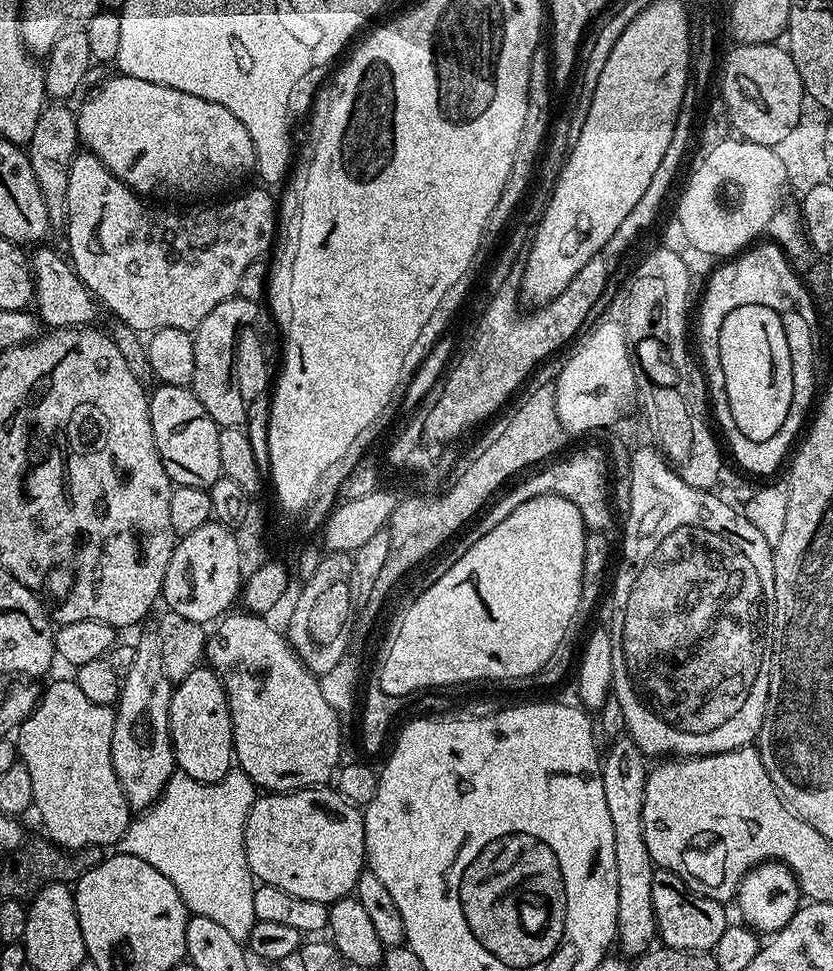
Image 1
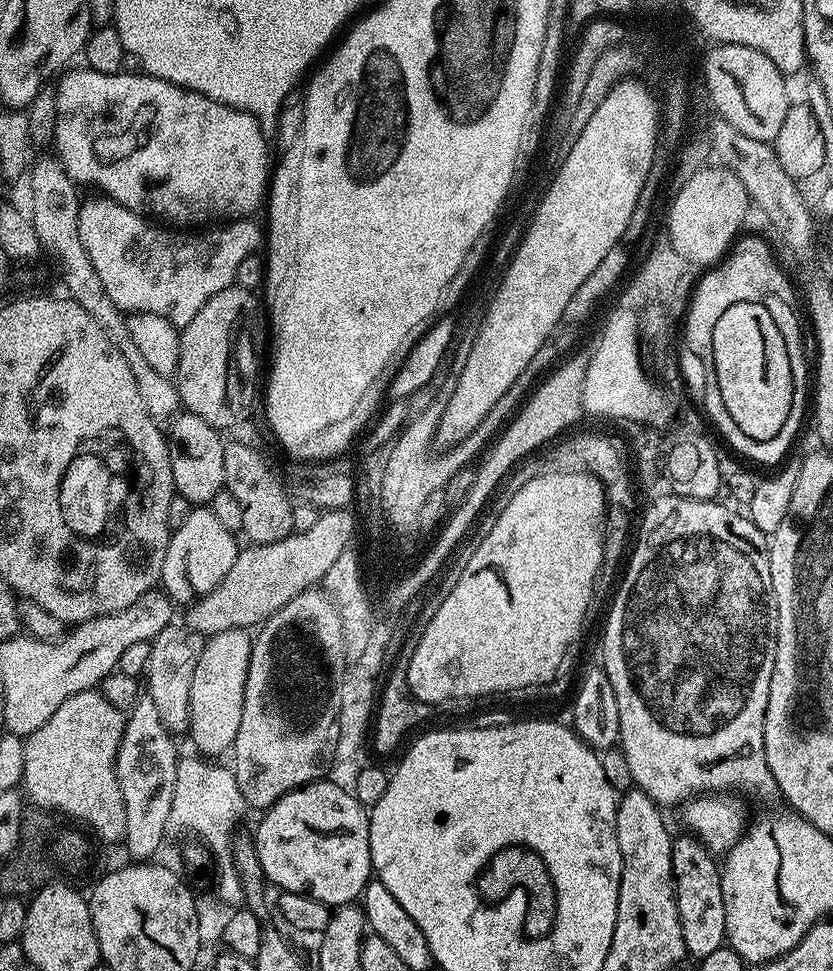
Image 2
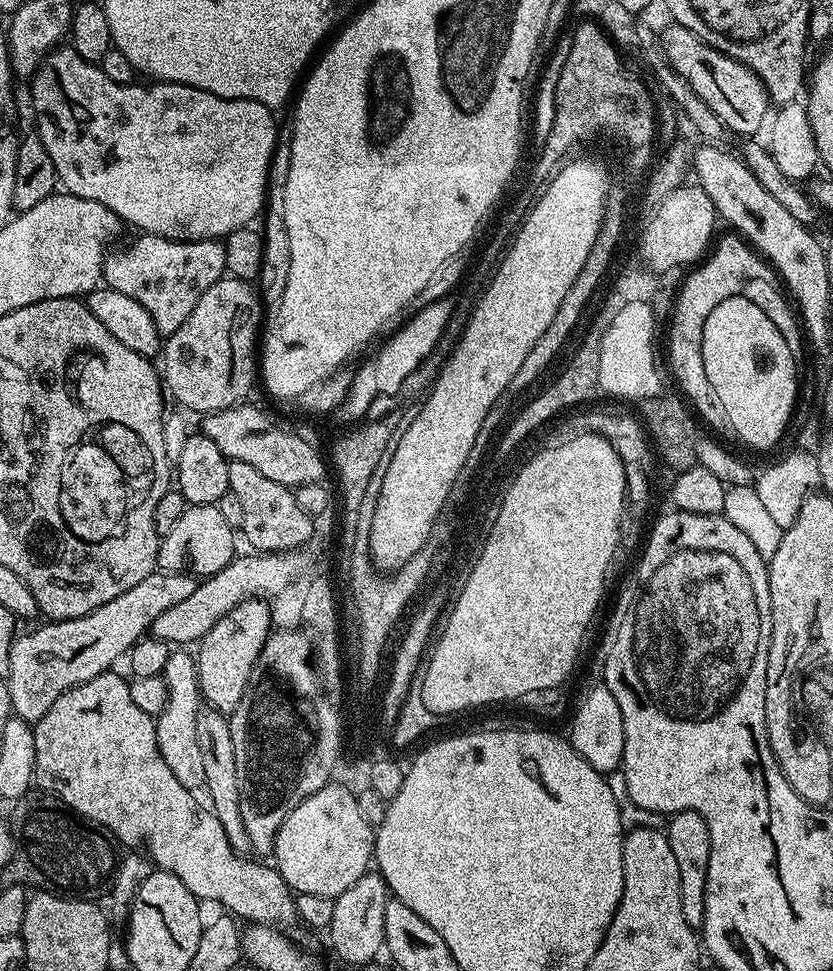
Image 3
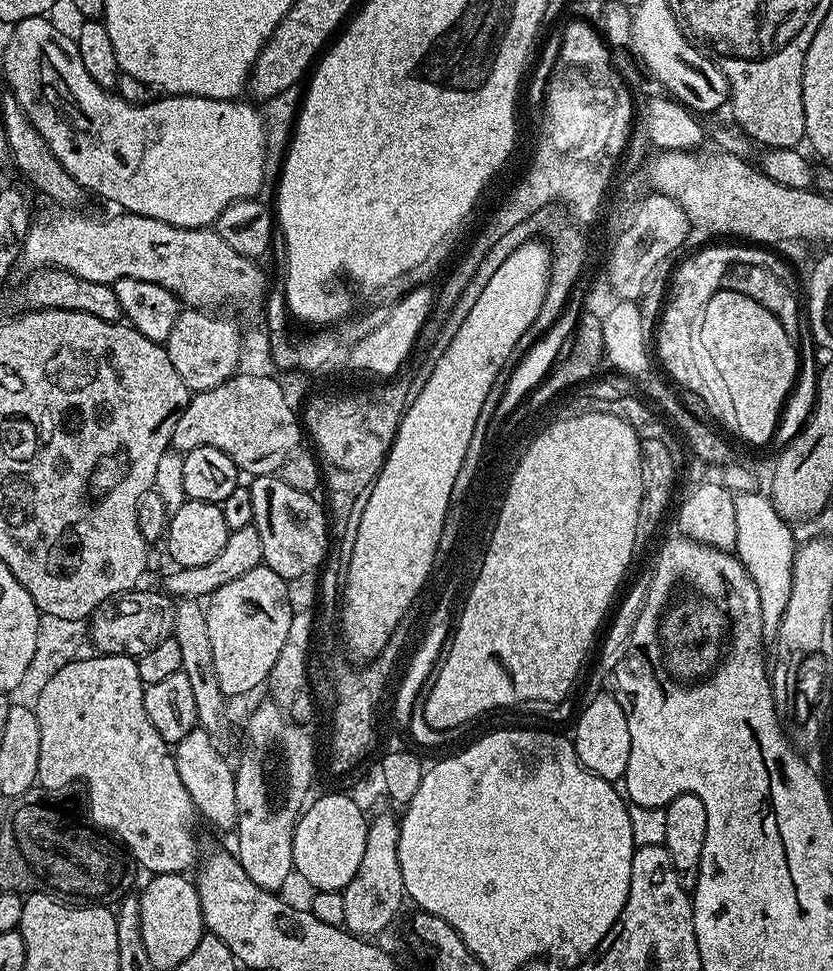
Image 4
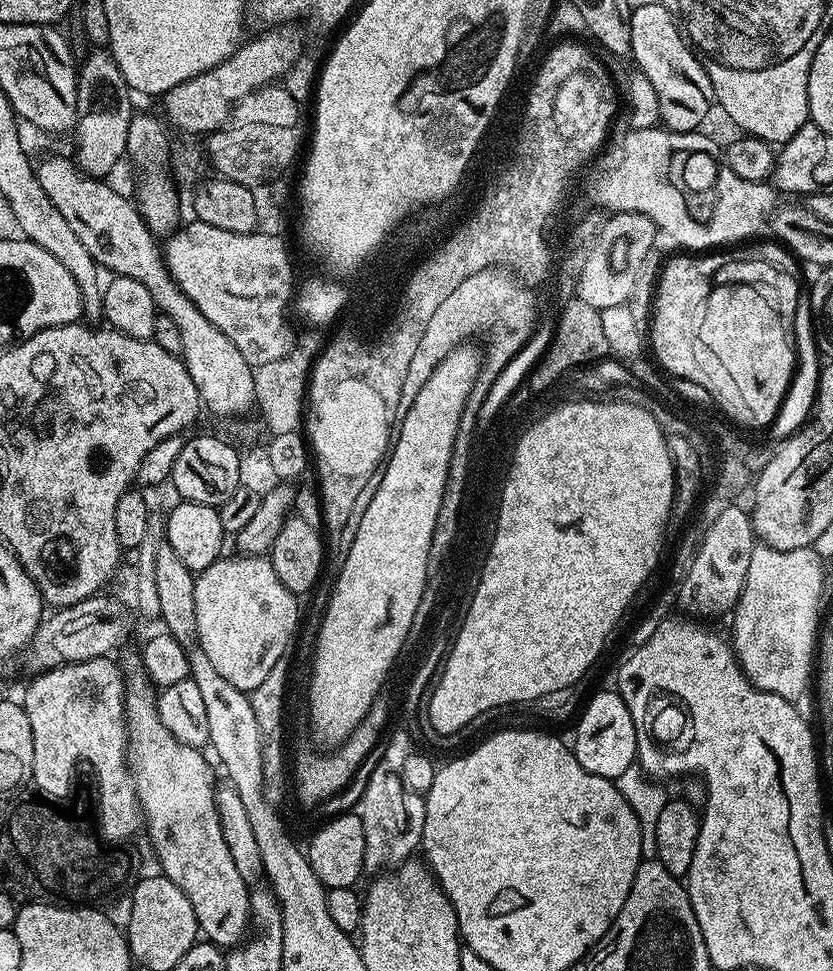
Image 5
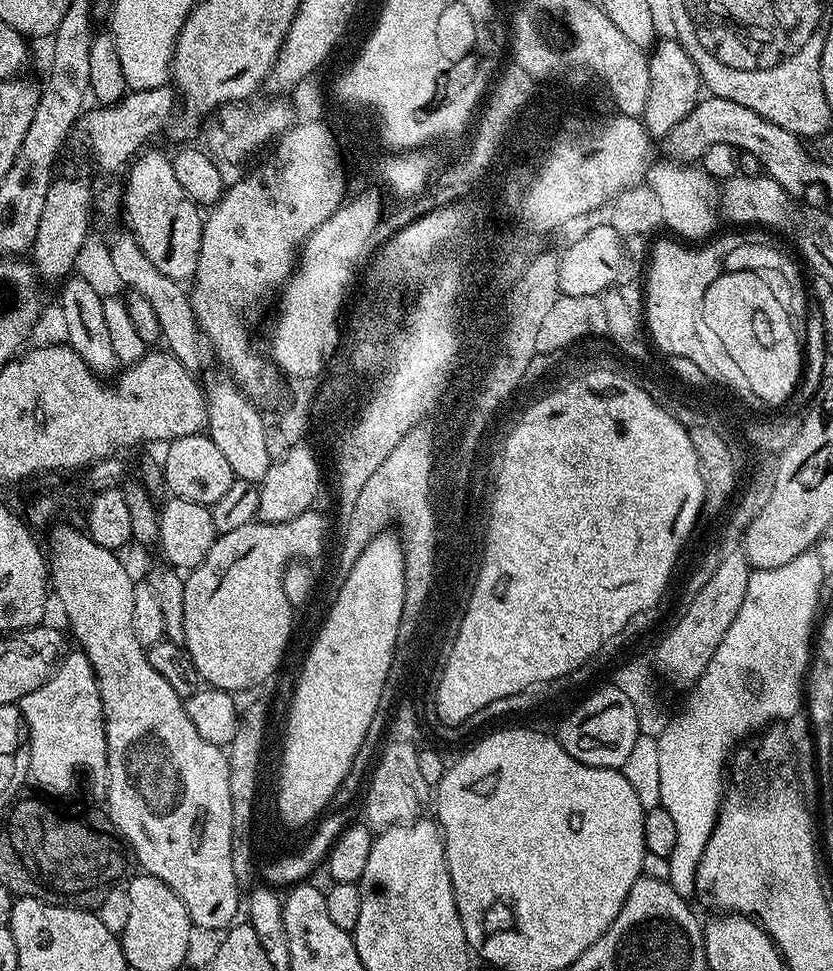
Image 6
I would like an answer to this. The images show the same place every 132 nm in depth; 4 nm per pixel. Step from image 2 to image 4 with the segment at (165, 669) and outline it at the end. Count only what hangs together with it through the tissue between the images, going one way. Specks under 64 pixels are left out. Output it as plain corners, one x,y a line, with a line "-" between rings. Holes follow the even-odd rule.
198,726
193,728
186,738
182,738
174,746
178,778
182,778
182,786
190,794
197,813
204,816
216,828
231,833
236,827
238,818
238,802
234,802
234,786
236,774
233,765
224,761
225,753
213,744
212,739

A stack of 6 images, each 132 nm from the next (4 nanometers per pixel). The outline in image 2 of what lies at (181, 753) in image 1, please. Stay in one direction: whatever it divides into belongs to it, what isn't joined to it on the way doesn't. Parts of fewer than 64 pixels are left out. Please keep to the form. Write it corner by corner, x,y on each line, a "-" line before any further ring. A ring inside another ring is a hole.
242,628
222,630
204,641
202,658
198,658
190,686
190,722
187,730
197,749
192,748
201,757
214,758
210,756
227,753
238,734
253,643
253,637

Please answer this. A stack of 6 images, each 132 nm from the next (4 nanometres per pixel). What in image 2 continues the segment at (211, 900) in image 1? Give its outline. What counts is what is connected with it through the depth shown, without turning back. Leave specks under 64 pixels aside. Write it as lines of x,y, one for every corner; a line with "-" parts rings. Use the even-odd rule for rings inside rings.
184,753
176,765
174,799
171,806
169,827
175,831
194,834
202,841
212,855
214,868
216,864
216,892
219,898
231,906
241,905
244,901
241,879
232,862
232,837
239,827
244,812
248,807
242,792
238,788
236,775
229,767
212,766
193,753

